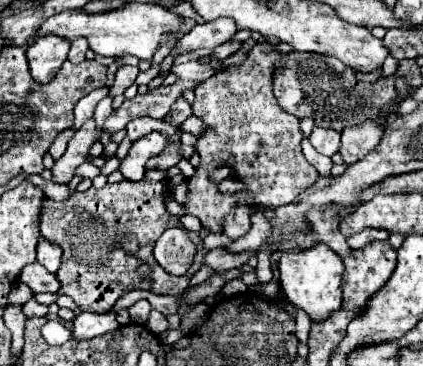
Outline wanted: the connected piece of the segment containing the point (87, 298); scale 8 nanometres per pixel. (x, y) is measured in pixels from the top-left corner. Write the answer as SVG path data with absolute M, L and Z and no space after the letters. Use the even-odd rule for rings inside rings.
M148 169L144 179L138 183L122 181L122 183L108 183L102 189L90 187L86 193L74 191L68 201L52 201L44 199L44 211L40 219L40 233L56 241L62 247L62 265L58 269L58 279L62 283L60 295L72 297L82 311L92 313L106 313L114 307L114 303L130 289L146 289L158 295L178 295L188 285L192 275L202 267L204 255L204 241L198 231L190 231L190 239L196 243L196 259L190 271L184 277L168 275L154 259L152 249L160 235L170 227L180 227L180 219L166 211L166 171ZM134 233L140 243L138 255L126 255L118 245L116 239L120 235ZM146 263L150 267L148 277L140 277L136 271Z

